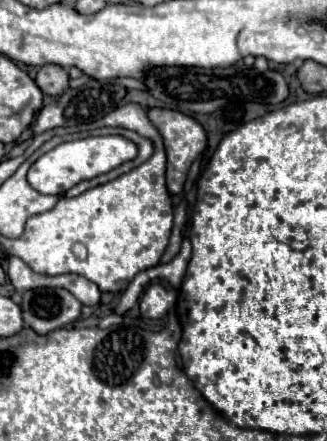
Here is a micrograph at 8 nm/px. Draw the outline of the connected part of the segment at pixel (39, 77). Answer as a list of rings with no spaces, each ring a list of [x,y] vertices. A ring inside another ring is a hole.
[[[48,64],[48,66],[42,66],[36,74],[36,84],[38,88],[48,94],[48,96],[58,96],[64,92],[64,88],[68,86],[68,72],[58,66],[58,64]]]

